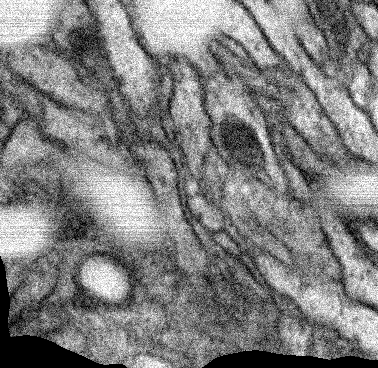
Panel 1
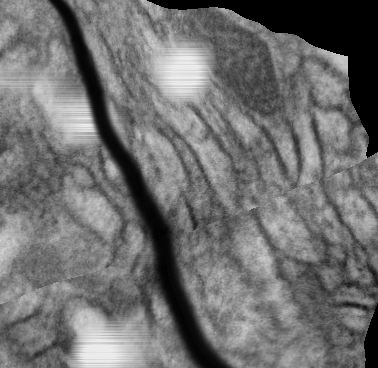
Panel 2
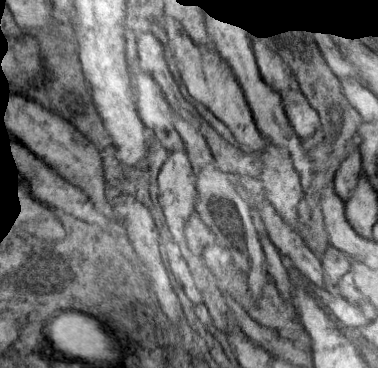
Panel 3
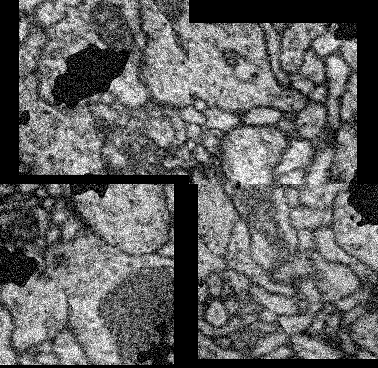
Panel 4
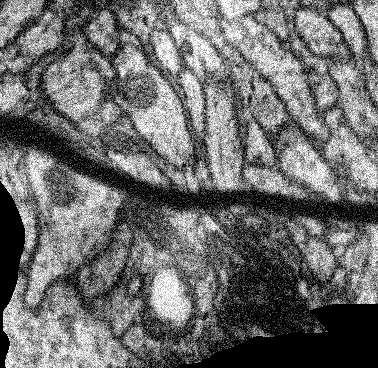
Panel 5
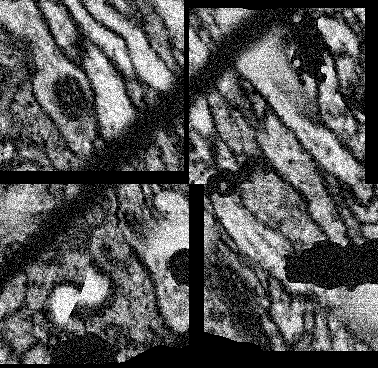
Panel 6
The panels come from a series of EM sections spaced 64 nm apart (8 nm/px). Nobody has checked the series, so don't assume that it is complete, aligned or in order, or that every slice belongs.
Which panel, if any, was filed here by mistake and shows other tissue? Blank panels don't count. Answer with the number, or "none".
4

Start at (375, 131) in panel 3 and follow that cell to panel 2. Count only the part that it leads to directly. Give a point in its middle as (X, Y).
(369, 166)

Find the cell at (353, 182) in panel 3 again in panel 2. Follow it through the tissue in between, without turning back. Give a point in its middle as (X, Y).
(283, 142)

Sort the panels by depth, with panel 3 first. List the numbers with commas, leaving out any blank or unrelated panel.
3, 1, 6, 2, 5

